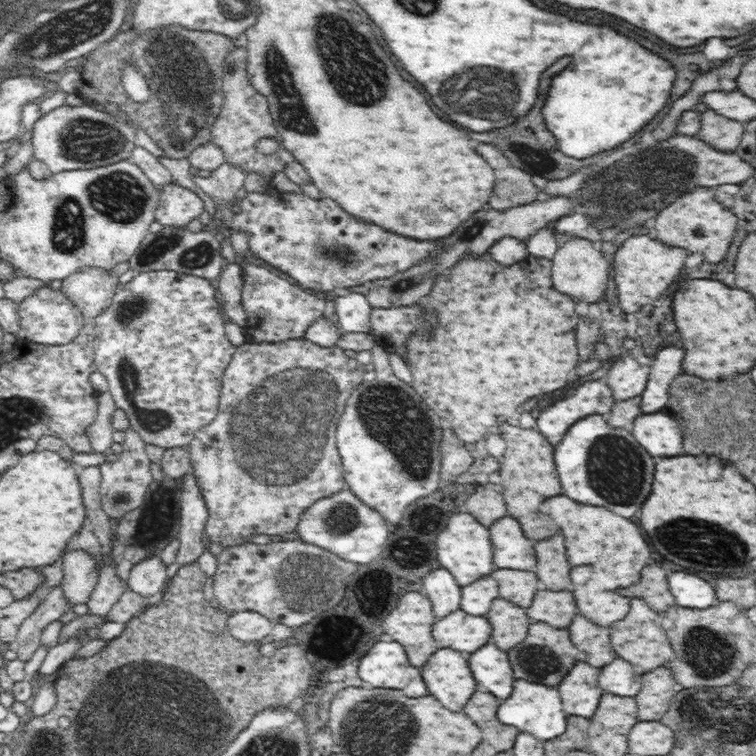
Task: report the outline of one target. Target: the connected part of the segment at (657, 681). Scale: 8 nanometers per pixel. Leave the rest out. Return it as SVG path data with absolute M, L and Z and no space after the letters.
M660 666L640 677L640 690L635 696L638 720L658 722L668 712L673 696L682 689L668 666Z

